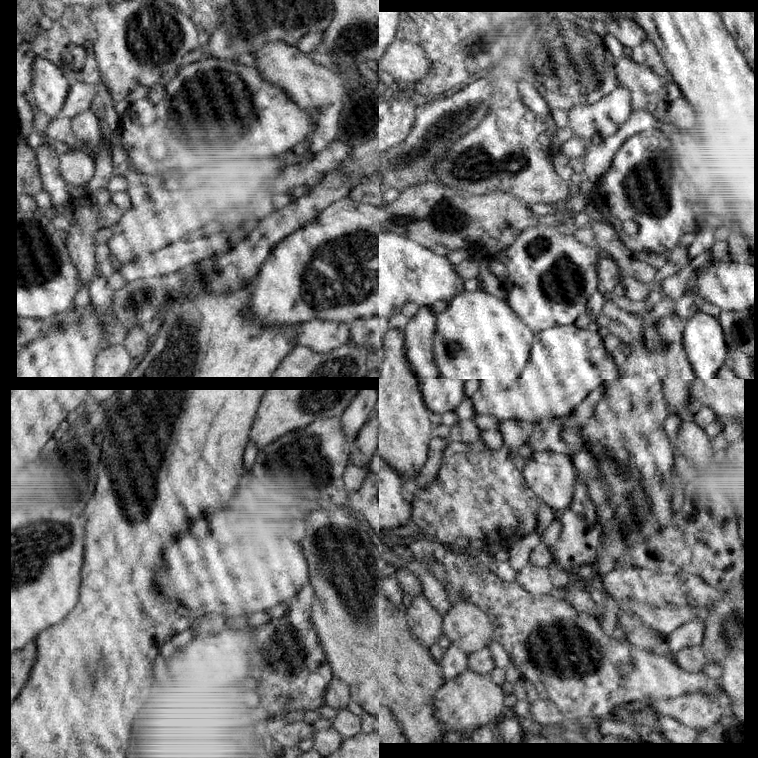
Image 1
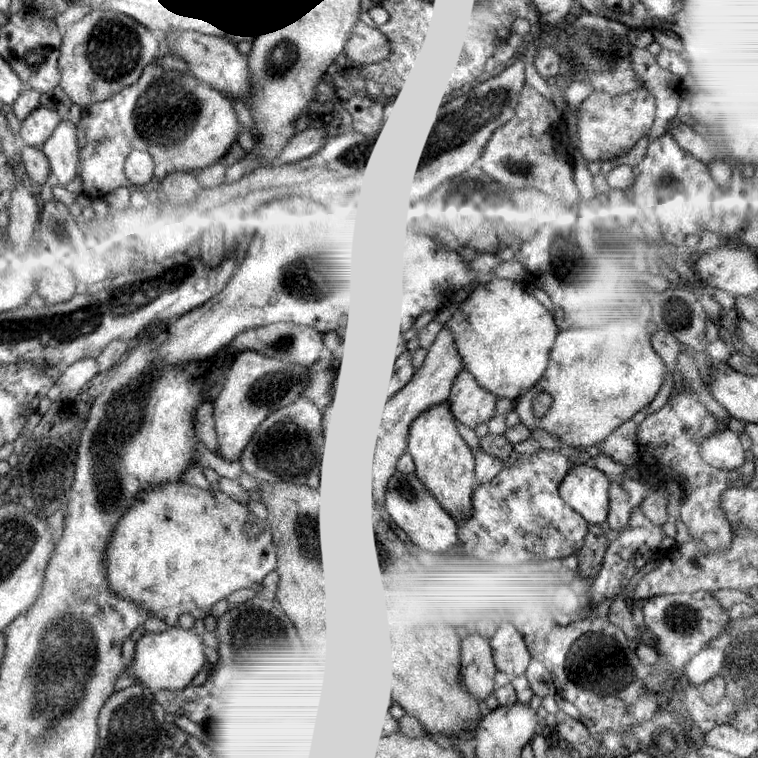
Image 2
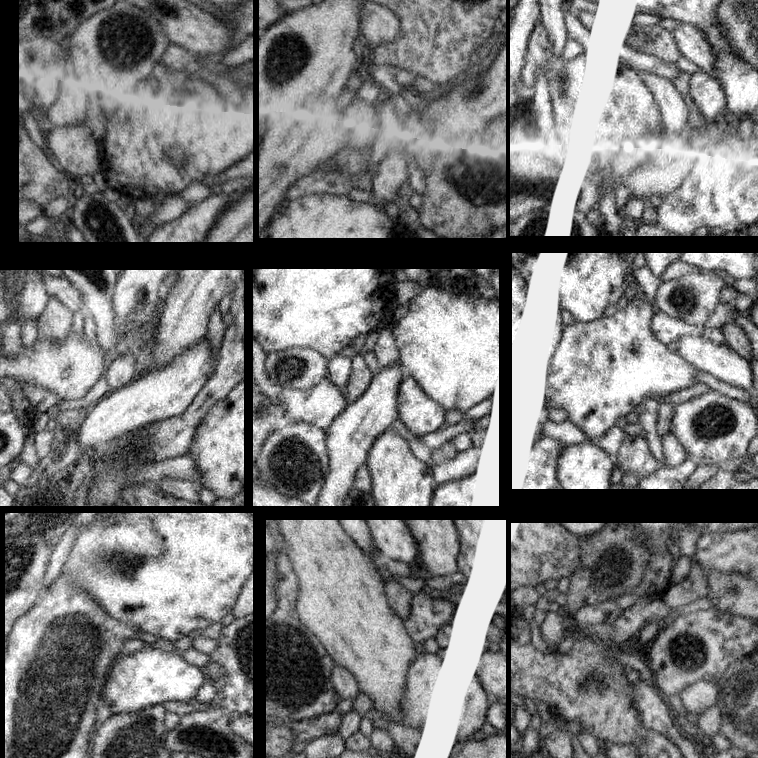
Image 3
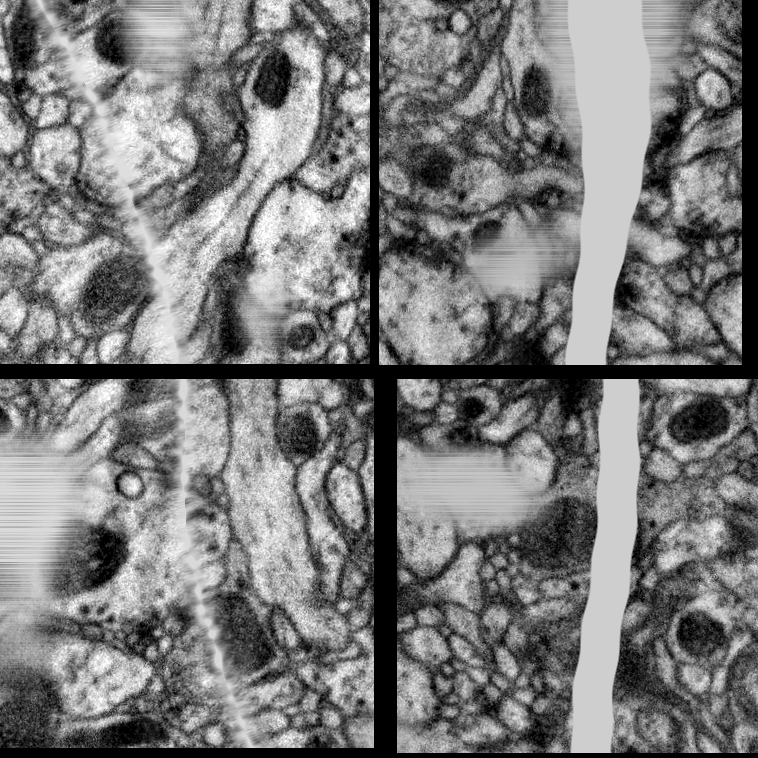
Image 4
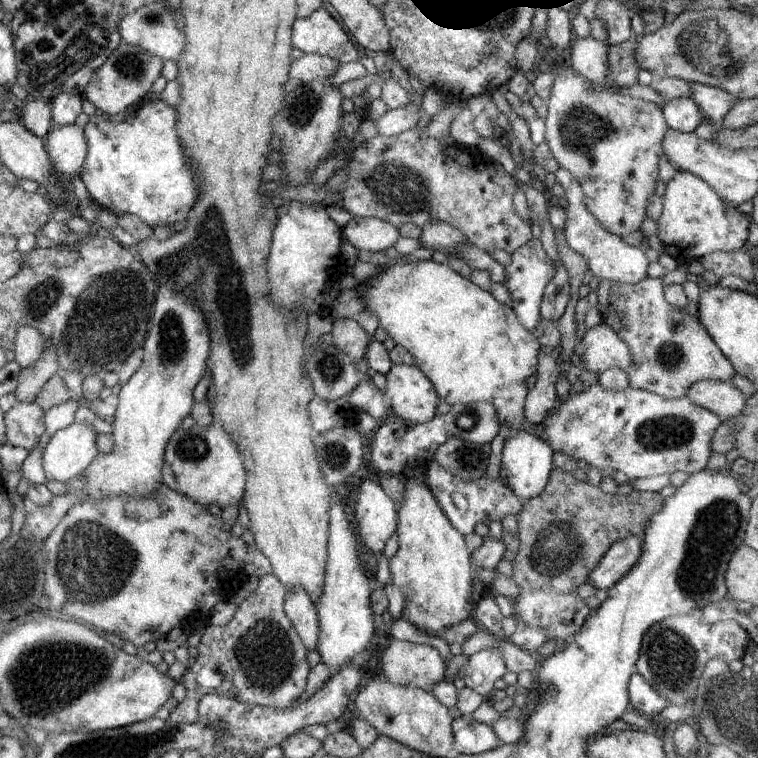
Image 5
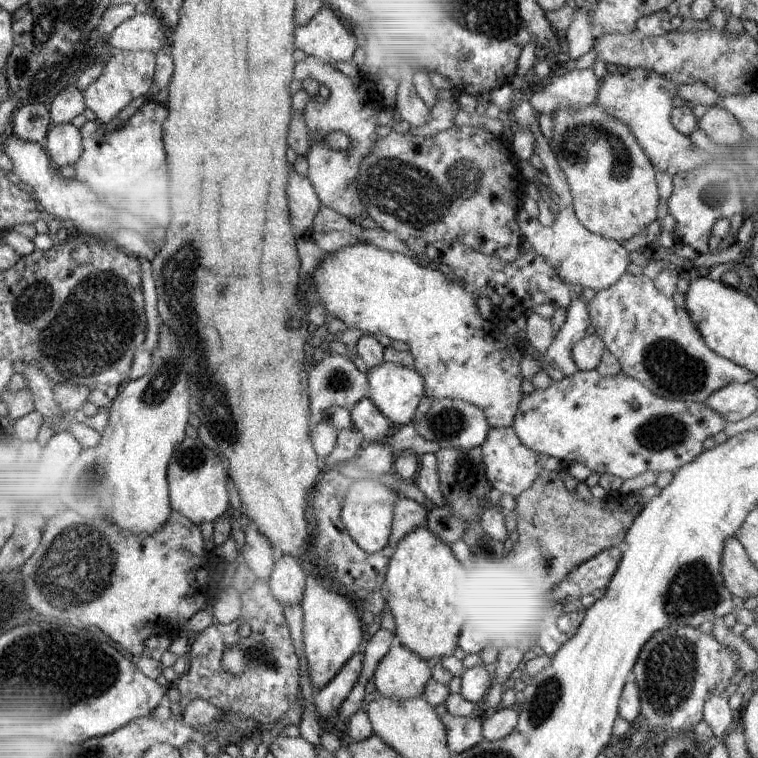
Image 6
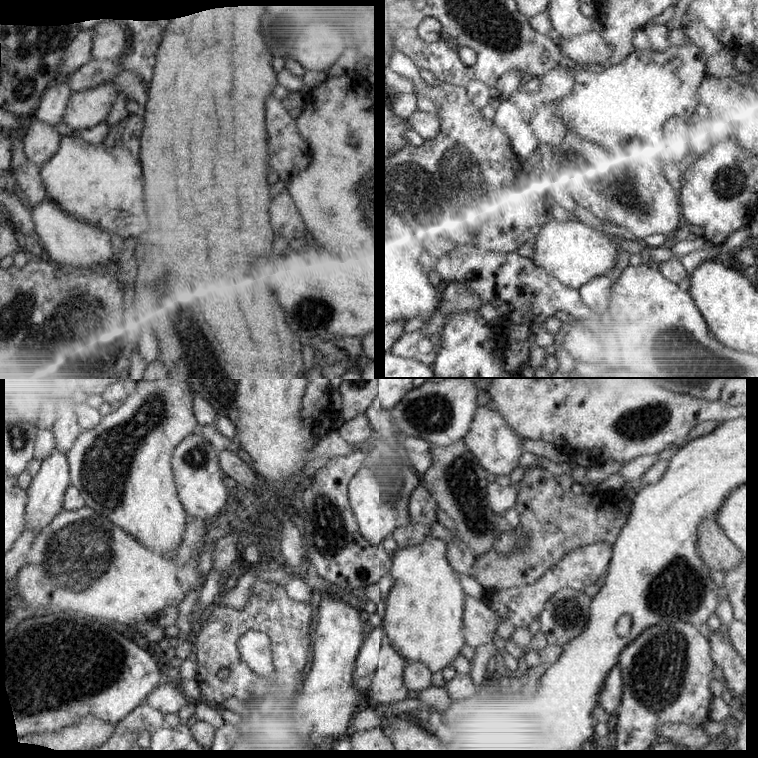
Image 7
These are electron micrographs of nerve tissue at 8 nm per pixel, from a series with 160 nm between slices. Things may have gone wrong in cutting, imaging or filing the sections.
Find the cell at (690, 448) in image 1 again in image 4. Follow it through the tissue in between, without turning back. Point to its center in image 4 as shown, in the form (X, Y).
(692, 428)

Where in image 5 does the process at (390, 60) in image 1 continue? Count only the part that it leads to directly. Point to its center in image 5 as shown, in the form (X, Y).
(367, 24)

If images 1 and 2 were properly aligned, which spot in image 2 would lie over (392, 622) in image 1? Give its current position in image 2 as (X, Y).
(451, 642)

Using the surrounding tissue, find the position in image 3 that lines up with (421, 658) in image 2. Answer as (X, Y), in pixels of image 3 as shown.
(385, 665)

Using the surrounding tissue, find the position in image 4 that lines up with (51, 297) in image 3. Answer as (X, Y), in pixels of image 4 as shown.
(39, 271)

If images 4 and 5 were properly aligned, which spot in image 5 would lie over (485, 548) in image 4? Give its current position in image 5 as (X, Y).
(493, 561)

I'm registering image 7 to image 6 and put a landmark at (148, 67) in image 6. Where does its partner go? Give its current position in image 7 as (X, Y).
(132, 77)

